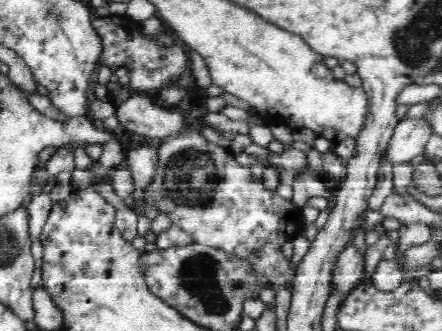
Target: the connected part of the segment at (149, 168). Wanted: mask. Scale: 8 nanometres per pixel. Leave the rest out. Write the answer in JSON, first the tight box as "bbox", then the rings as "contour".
{"bbox":[124,143,158,190],"contour":[[[143,143],[139,147],[133,147],[133,149],[124,152],[126,167],[132,173],[134,185],[143,190],[147,181],[151,181],[151,175],[155,173],[158,149],[155,149],[153,145]]]}

